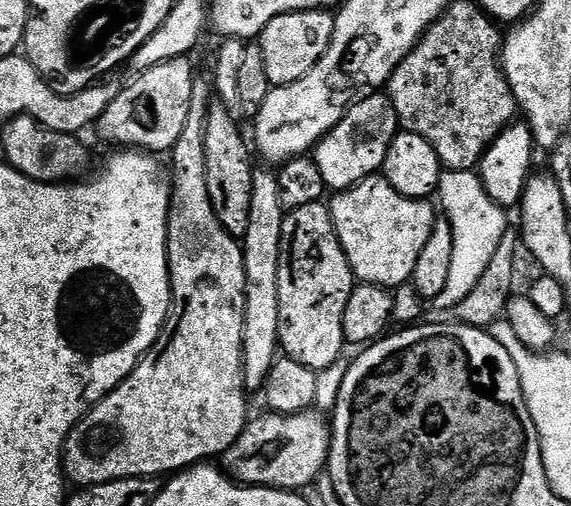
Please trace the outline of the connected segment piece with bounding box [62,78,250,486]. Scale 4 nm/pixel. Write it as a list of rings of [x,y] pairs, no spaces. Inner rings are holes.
[[[200,78],[192,81],[192,101],[190,102],[190,114],[186,118],[186,126],[182,126],[182,134],[178,134],[178,142],[172,148],[170,159],[170,191],[172,197],[168,203],[168,275],[172,277],[172,304],[168,308],[168,320],[164,323],[164,329],[156,339],[155,346],[137,362],[136,369],[131,372],[124,381],[112,392],[103,396],[97,404],[88,409],[88,413],[74,427],[72,433],[64,439],[64,451],[62,453],[62,467],[64,475],[69,481],[72,480],[76,486],[91,486],[94,484],[105,484],[115,480],[126,478],[138,478],[147,476],[149,478],[163,477],[163,472],[176,474],[181,470],[187,470],[201,462],[208,462],[211,456],[223,457],[230,446],[244,432],[248,425],[250,413],[248,413],[249,393],[244,386],[244,291],[246,290],[246,274],[244,273],[244,249],[241,241],[231,236],[218,222],[214,214],[214,206],[210,206],[210,190],[206,190],[206,150],[204,149],[204,127],[210,107],[210,84]]]

